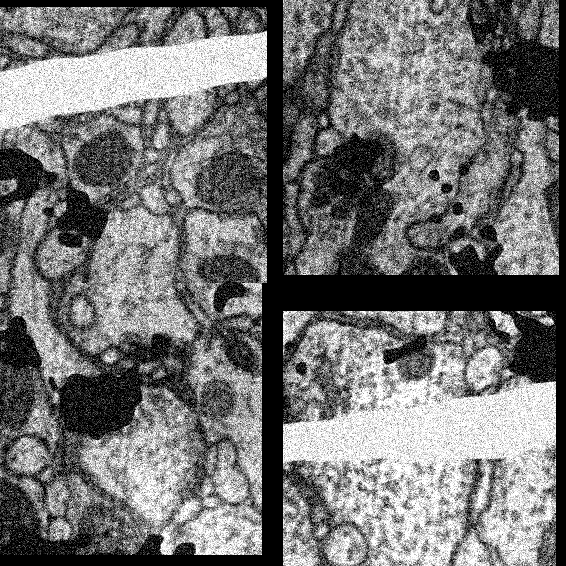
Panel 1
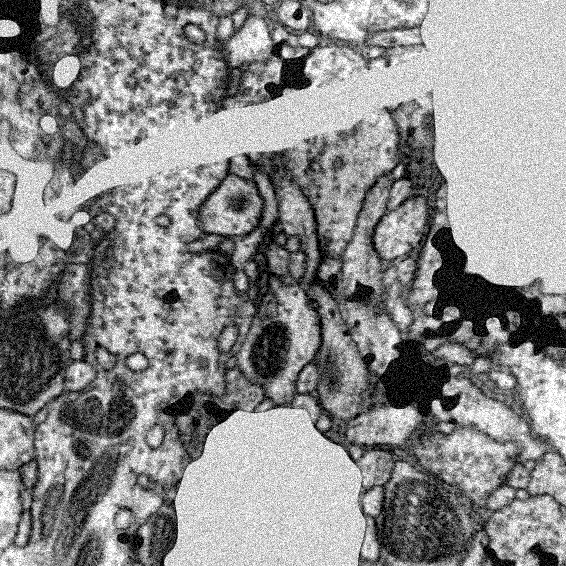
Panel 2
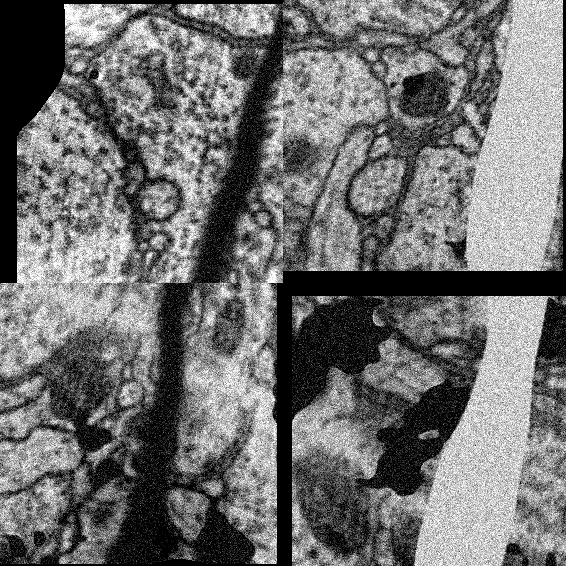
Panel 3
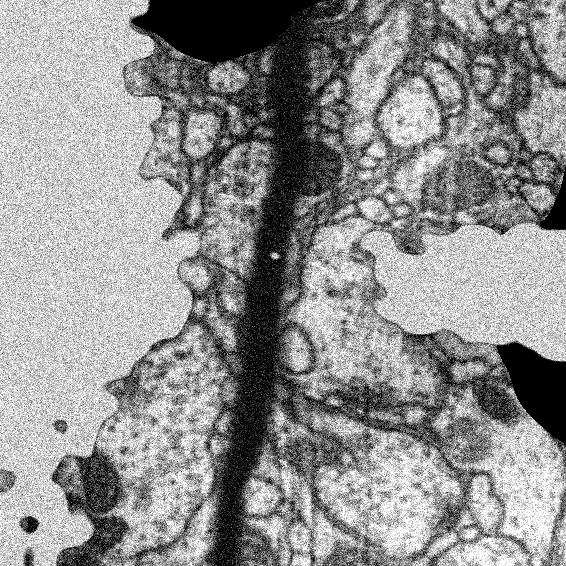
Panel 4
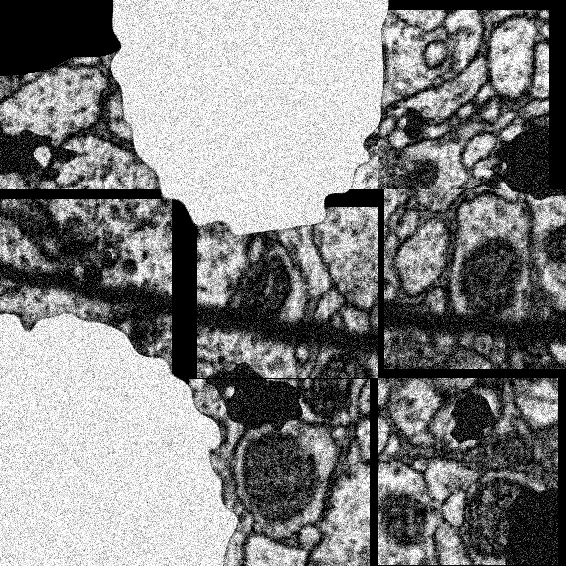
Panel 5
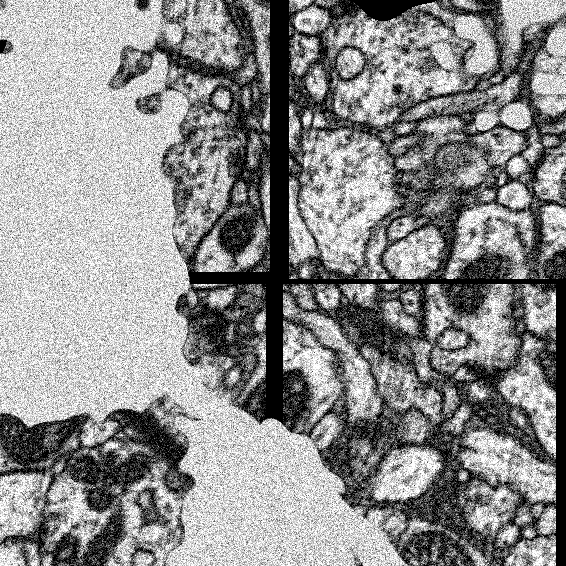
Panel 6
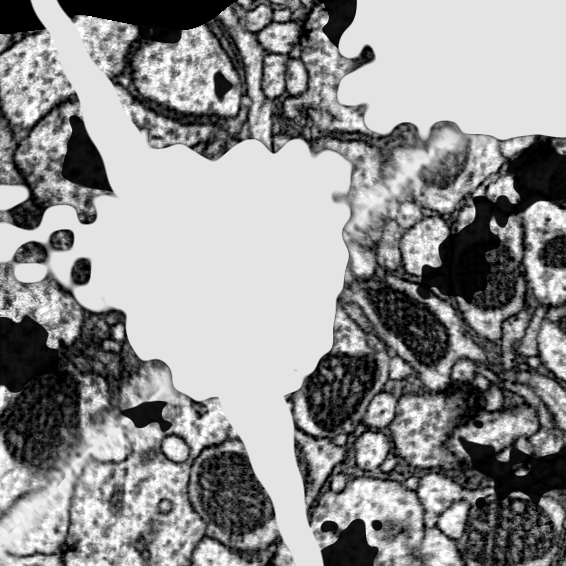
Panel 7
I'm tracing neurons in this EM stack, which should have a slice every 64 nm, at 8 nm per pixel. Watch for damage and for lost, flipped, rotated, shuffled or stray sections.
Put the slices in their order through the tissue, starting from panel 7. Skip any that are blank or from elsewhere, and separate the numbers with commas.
7, 5, 6, 2, 3, 1, 4

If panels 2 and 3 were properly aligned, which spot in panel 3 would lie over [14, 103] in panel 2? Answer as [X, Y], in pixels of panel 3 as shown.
[76, 151]

